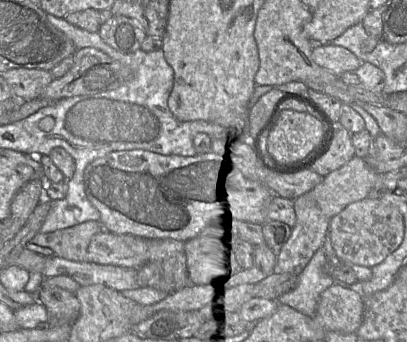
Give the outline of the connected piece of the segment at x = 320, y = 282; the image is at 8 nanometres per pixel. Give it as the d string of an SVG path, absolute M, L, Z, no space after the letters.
M322 247L298 276L296 287L290 292L282 294L278 298L278 302L288 305L304 315L313 316L321 293L335 283L334 279L325 271L326 263L327 257Z

